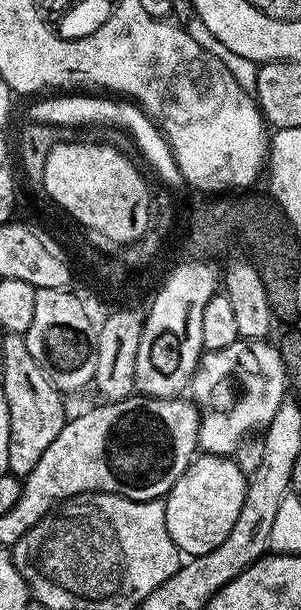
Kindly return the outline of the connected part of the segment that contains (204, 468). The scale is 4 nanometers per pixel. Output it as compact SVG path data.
M201 453L163 499L166 528L177 548L188 556L214 552L214 548L230 536L230 528L234 528L234 520L238 520L238 512L242 512L247 491L248 478L235 457Z

